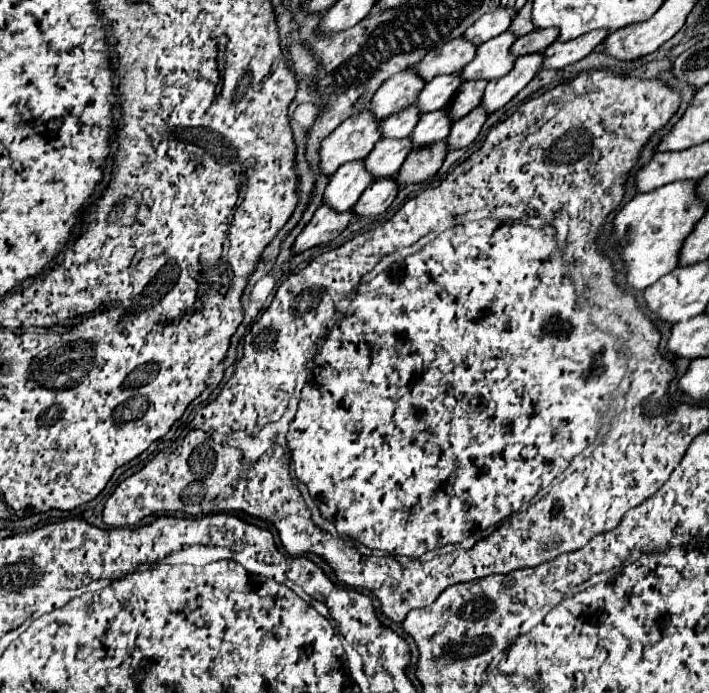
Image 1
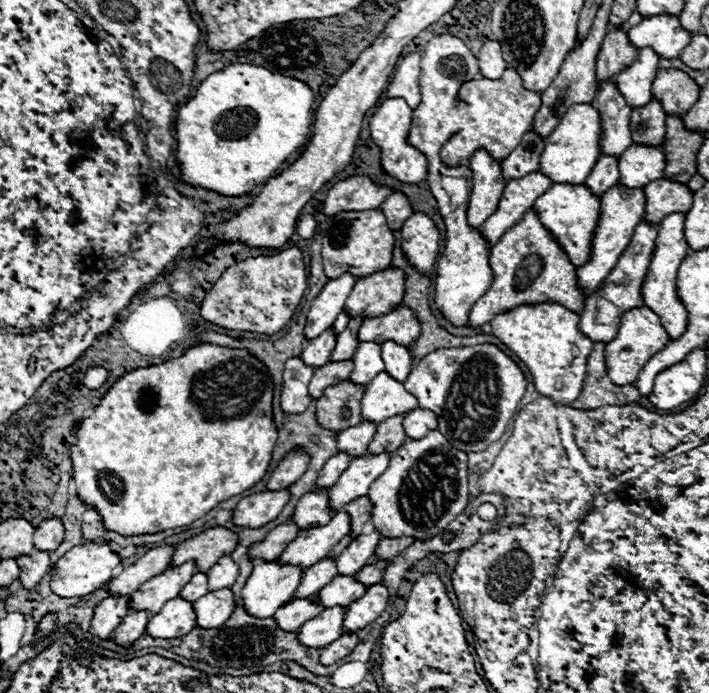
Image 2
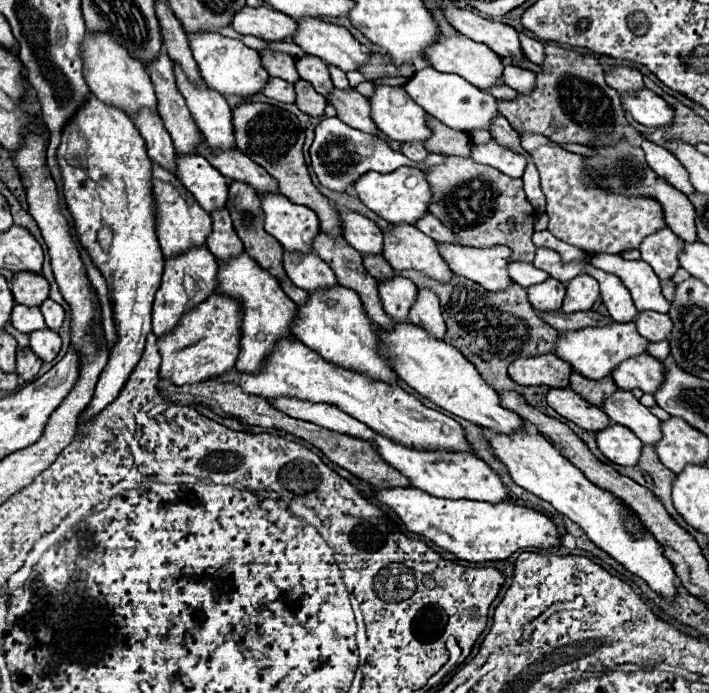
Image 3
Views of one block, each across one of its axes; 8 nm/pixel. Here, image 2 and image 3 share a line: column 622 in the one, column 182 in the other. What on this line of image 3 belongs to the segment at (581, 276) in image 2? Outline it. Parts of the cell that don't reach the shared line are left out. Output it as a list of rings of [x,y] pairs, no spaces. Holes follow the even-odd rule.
[[[152,162],[152,196],[154,196],[154,208],[156,208],[156,236],[162,248],[164,256],[176,256],[188,248],[204,246],[206,236],[210,234],[210,214],[200,208],[200,204],[182,188],[178,178],[164,170],[160,164]]]

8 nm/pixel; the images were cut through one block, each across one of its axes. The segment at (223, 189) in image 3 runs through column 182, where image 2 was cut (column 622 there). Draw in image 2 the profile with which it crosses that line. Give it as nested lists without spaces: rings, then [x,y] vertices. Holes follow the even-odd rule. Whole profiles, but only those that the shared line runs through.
[[[632,144],[618,158],[620,178],[618,182],[626,188],[644,188],[646,184],[662,178],[664,172],[664,152],[660,146],[640,146]]]

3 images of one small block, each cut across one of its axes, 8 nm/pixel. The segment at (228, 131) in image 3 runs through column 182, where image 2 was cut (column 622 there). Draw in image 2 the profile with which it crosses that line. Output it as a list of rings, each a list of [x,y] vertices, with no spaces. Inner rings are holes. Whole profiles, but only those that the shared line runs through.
[[[650,48],[638,52],[634,64],[618,76],[618,90],[630,108],[642,108],[652,100],[652,82],[658,72],[658,56]]]

